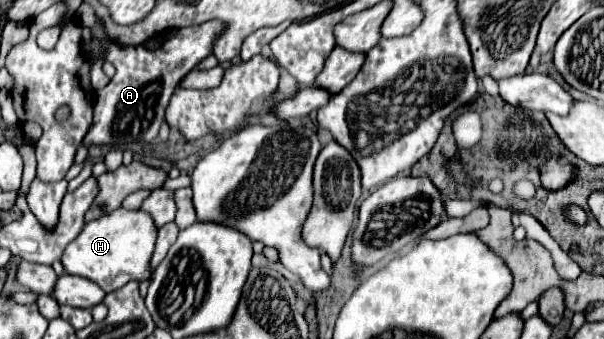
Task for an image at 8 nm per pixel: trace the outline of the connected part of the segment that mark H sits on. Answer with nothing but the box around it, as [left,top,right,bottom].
[61,209,157,293]

